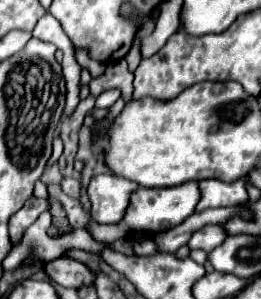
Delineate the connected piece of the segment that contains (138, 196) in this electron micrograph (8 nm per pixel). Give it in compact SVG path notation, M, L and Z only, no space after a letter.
M184 183L180 187L164 187L164 189L146 189L146 187L138 187L136 191L132 191L130 195L130 205L126 209L126 215L120 223L112 223L112 225L98 225L92 223L90 225L90 235L96 241L106 241L112 243L116 239L122 239L124 233L128 231L146 231L146 233L160 233L166 231L168 227L176 227L180 225L186 217L190 217L194 211L192 207L196 207L196 199L200 199L200 191L196 191L196 183Z

